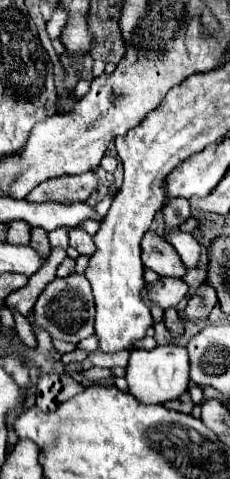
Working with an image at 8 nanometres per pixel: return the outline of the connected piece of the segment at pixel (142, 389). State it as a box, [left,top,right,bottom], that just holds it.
[125,344,189,404]

